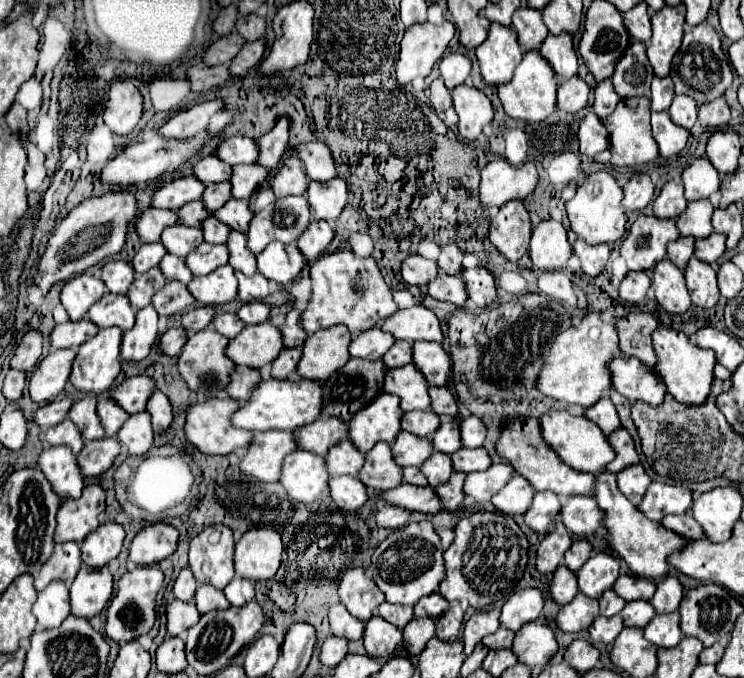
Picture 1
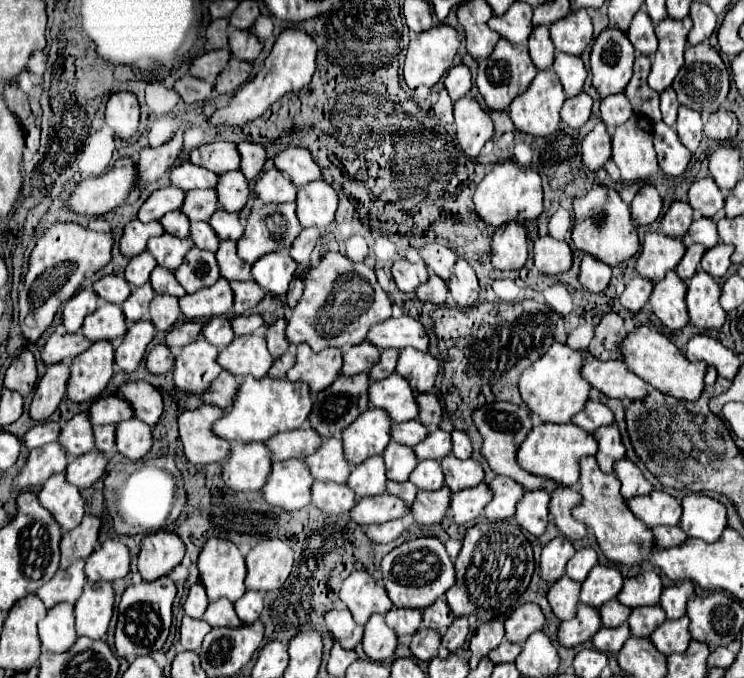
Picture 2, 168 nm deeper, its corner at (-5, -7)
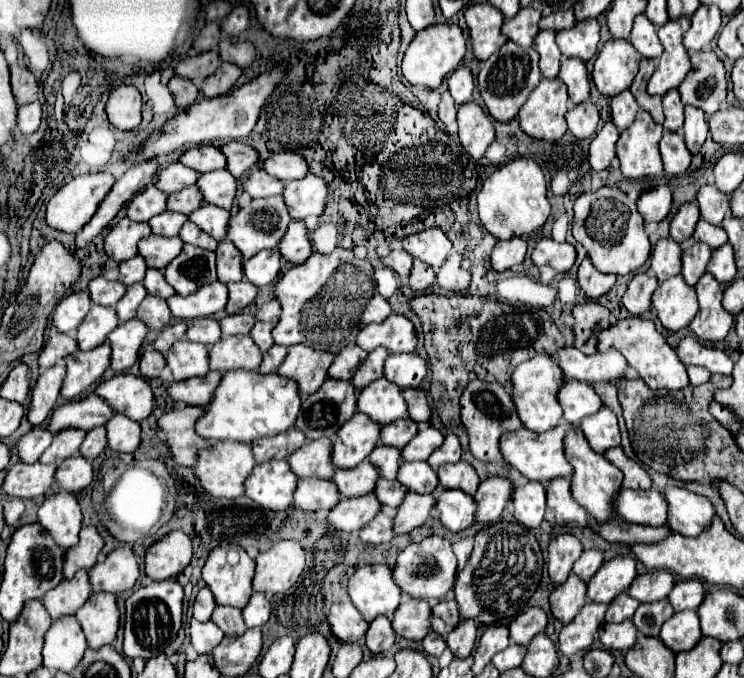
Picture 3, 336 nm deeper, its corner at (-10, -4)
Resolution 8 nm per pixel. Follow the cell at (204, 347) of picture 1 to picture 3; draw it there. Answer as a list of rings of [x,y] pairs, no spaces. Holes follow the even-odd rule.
[[[178,341],[178,345],[174,345],[174,349],[168,351],[166,361],[176,381],[190,377],[204,377],[210,371],[208,345],[202,343]]]

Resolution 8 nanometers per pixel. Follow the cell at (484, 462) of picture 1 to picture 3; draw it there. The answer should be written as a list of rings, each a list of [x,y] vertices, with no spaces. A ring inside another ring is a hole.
[[[466,461],[446,463],[446,465],[438,467],[436,473],[438,473],[438,481],[446,489],[462,489],[464,493],[474,495],[474,491],[480,485],[480,477],[478,477],[476,469]]]

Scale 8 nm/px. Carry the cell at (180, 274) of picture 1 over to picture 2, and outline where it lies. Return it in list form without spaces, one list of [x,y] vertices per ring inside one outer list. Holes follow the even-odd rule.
[[[155,266],[153,272],[151,272],[151,286],[155,290],[155,294],[171,294],[171,296],[185,296],[185,290],[177,284],[175,276],[167,270],[167,268],[161,268],[161,266]]]

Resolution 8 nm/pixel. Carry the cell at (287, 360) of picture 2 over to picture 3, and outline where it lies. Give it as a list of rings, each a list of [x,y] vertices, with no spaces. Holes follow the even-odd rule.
[[[274,345],[274,347],[270,349],[270,353],[264,355],[264,361],[262,361],[262,365],[260,365],[260,373],[274,373],[274,371],[284,363],[286,355],[288,355],[288,347],[284,347],[284,345]]]

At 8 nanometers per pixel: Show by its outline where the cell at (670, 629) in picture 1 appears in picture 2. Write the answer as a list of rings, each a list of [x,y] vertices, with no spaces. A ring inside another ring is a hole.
[[[677,618],[677,620],[665,620],[653,634],[651,642],[659,652],[665,656],[675,654],[675,652],[685,652],[689,646],[689,618]]]

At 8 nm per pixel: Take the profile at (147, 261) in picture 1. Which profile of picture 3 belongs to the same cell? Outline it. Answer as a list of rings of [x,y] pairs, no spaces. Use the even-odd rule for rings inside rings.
[[[136,255],[124,263],[120,263],[120,281],[124,285],[134,285],[134,283],[142,283],[144,275],[146,275],[146,261],[144,257]]]

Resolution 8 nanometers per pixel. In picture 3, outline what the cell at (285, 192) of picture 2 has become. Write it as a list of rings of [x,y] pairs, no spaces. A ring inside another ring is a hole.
[[[256,169],[250,173],[248,181],[244,183],[244,191],[250,193],[252,197],[272,197],[272,195],[282,195],[284,193],[284,183],[278,181],[276,177],[268,175],[266,169]]]

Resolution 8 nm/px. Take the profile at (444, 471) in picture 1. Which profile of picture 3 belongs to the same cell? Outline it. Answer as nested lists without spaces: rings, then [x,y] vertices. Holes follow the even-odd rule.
[[[428,461],[402,463],[402,469],[398,471],[398,481],[416,493],[432,493],[438,487],[436,471],[430,467]]]

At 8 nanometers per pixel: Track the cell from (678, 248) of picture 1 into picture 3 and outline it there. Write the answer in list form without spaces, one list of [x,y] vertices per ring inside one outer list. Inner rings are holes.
[[[694,243],[682,255],[682,277],[688,285],[696,285],[696,281],[704,275],[706,263],[712,255],[712,249],[706,243]]]

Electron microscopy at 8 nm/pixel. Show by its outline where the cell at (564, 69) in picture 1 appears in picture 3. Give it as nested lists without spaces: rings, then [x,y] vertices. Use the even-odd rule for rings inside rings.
[[[578,57],[564,59],[558,77],[566,83],[568,95],[574,105],[578,105],[590,97],[590,79],[588,79],[588,71],[586,71],[586,65],[582,59],[578,59]]]

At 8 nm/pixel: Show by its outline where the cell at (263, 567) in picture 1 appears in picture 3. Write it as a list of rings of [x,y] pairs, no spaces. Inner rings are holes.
[[[278,541],[256,557],[254,591],[282,593],[296,583],[304,567],[304,551],[296,541]]]

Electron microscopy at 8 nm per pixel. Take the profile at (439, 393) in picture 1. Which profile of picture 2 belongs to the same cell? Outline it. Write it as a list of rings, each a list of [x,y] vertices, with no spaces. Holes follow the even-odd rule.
[[[433,392],[417,394],[417,404],[421,410],[421,422],[428,428],[439,428],[439,422],[443,419],[444,409],[438,395]],[[429,410],[429,412],[427,412]],[[427,412],[427,414],[425,414]]]

